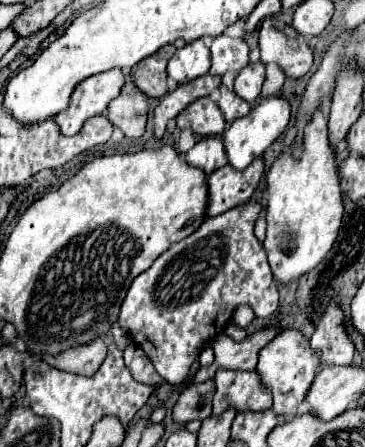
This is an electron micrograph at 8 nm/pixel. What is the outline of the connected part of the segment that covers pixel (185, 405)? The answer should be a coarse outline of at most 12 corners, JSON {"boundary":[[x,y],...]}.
{"boundary":[[214,380],[190,384],[174,406],[186,424],[212,414]]}

